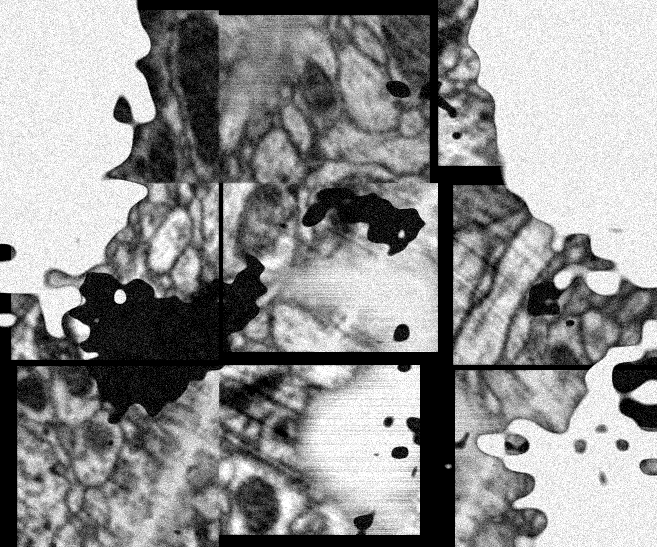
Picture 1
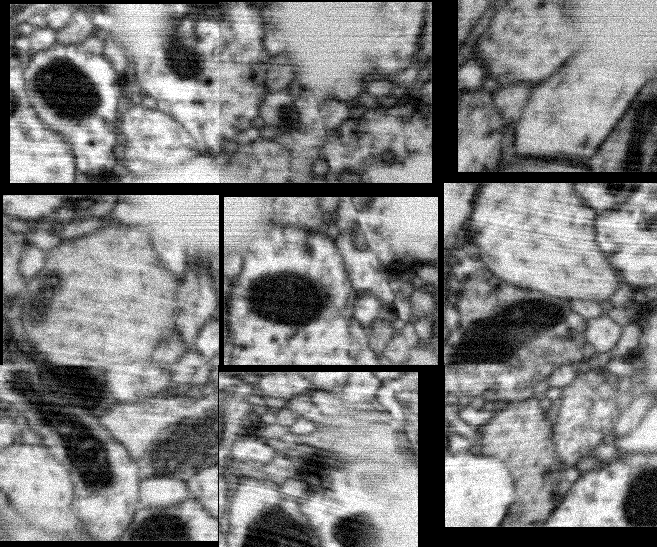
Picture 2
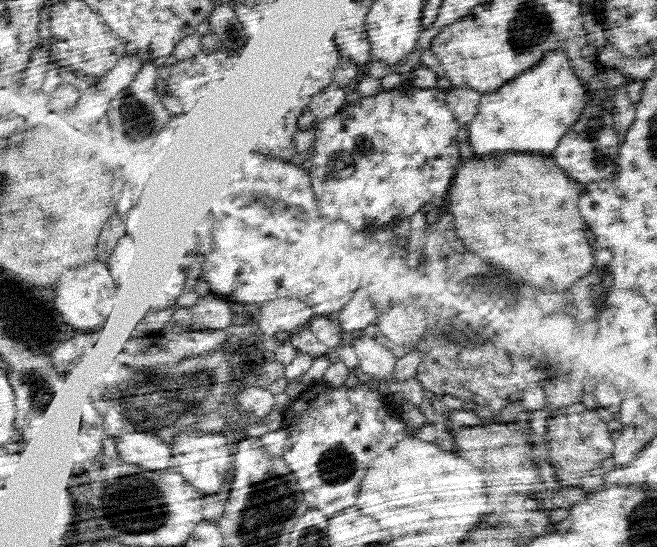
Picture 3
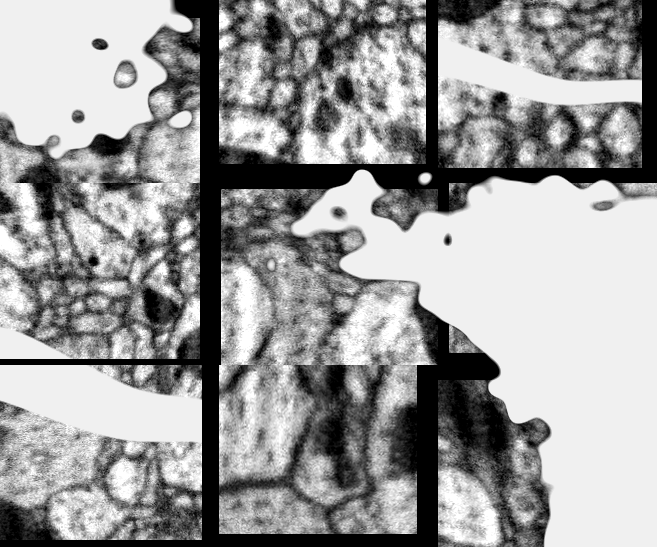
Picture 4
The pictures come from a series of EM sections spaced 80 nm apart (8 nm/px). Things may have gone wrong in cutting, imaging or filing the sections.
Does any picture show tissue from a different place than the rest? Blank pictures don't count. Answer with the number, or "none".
1

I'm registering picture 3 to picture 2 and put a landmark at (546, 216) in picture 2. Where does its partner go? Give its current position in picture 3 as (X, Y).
(526, 186)

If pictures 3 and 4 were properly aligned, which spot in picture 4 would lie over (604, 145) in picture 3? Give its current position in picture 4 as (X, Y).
(345, 458)

